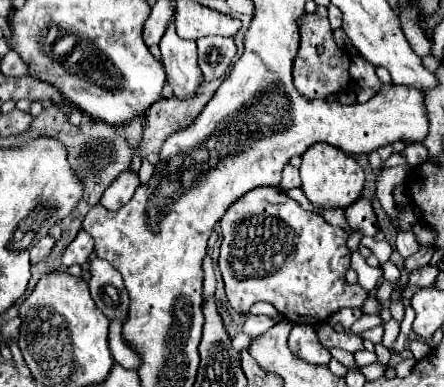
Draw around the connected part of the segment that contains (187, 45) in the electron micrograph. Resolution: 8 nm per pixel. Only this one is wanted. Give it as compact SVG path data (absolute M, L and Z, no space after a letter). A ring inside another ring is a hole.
M170 22L166 34L160 40L160 50L168 84L174 90L174 96L178 96L180 100L194 98L200 88L198 84L202 84L196 42L180 38L174 32L174 24Z

